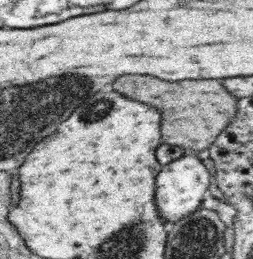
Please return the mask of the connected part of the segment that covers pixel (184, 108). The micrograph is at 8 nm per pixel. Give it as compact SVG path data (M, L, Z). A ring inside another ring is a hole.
M121 75L113 81L113 87L119 95L125 95L131 101L139 101L161 113L161 144L187 148L196 153L210 147L210 143L224 130L233 119L237 109L236 97L233 97L219 81L201 79L201 81L181 81L165 83L153 77L143 75Z

